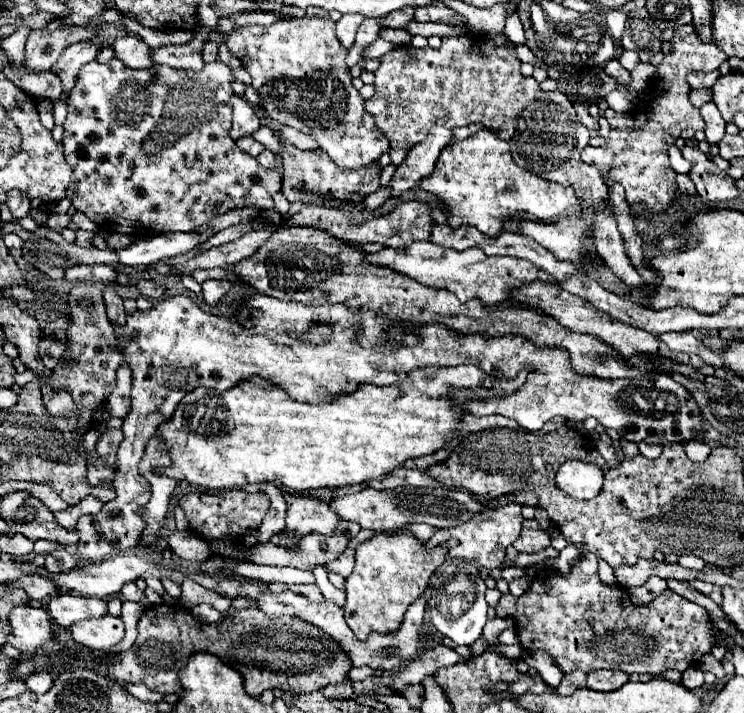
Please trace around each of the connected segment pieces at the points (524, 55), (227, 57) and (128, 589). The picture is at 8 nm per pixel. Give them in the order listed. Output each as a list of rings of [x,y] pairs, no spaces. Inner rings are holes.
[[[518,45],[515,47],[518,58],[522,63],[530,63],[535,67],[546,69],[546,64],[543,64],[542,60],[539,60],[527,45]]]
[[[219,44],[219,54],[217,54],[217,62],[223,62],[223,64],[227,64],[229,68],[237,68],[237,66],[241,66],[241,62],[239,62],[239,58],[235,58],[231,52],[229,52],[229,48],[225,48],[225,44]]]
[[[132,582],[125,584],[122,587],[120,593],[125,600],[144,604],[147,603],[147,598],[144,592],[138,590],[137,586]]]

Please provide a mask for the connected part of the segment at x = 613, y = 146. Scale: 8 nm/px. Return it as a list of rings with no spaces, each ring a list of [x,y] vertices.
[[[691,24],[677,28],[671,42],[673,42],[671,56],[663,58],[663,62],[659,64],[657,76],[653,78],[653,82],[649,82],[651,86],[649,98],[637,100],[637,108],[629,114],[615,114],[613,110],[605,110],[605,116],[611,124],[611,134],[607,144],[601,148],[585,146],[581,152],[583,160],[601,172],[607,186],[611,186],[613,182],[623,184],[625,198],[637,212],[645,212],[645,210],[661,212],[675,198],[677,174],[670,167],[669,147],[667,147],[667,145],[670,146],[669,137],[664,136],[671,134],[673,138],[677,138],[685,128],[705,130],[699,110],[689,102],[689,96],[687,96],[691,92],[689,84],[685,82],[687,72],[717,70],[721,62],[727,60],[727,54],[723,54],[715,42],[699,40]]]

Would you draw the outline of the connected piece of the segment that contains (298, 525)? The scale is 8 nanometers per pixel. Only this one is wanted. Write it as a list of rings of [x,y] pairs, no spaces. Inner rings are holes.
[[[285,494],[287,502],[287,526],[283,534],[331,534],[339,524],[339,516],[329,510],[329,504],[309,496]]]

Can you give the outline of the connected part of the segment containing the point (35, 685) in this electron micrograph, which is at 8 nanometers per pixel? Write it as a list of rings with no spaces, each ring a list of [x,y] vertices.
[[[37,672],[37,674],[29,676],[29,678],[25,680],[25,684],[27,684],[27,688],[31,690],[31,692],[43,694],[43,692],[47,692],[47,690],[51,688],[51,684],[53,684],[53,674],[49,674],[49,672]]]

